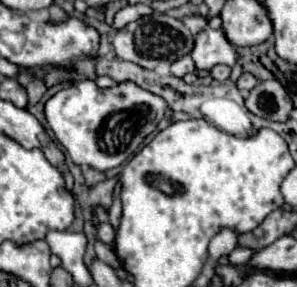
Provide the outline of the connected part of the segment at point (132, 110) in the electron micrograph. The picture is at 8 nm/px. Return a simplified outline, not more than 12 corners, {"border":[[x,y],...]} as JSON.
{"border":[[134,82],[56,92],[46,122],[78,166],[136,154],[168,104]]}

